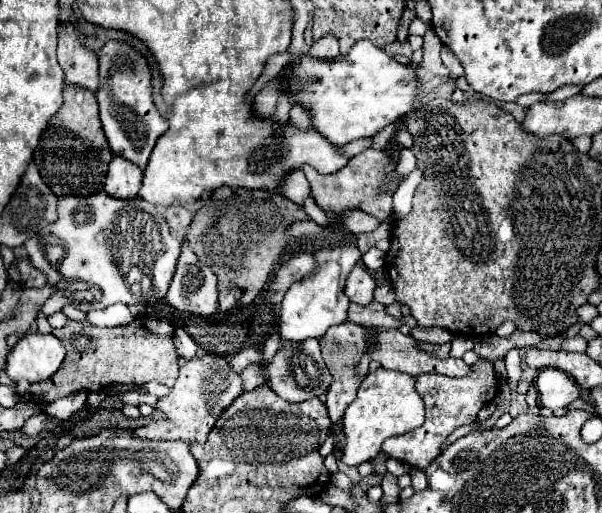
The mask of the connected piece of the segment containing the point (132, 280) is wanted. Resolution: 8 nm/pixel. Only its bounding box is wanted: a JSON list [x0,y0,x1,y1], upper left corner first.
[25,191,181,317]

